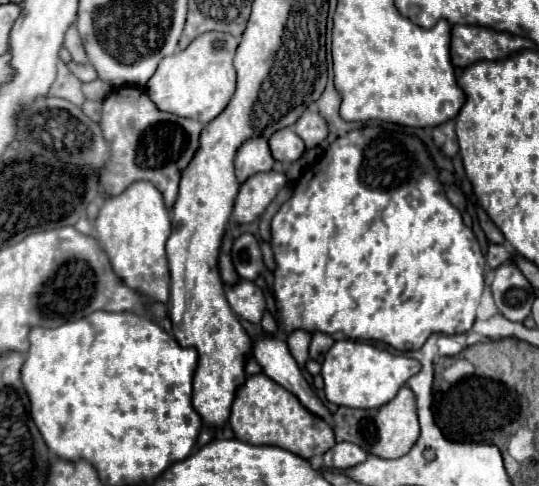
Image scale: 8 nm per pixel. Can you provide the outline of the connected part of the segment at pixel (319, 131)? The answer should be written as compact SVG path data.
M306 109L302 117L292 125L292 129L304 139L306 150L320 145L328 135L328 125L320 113Z

